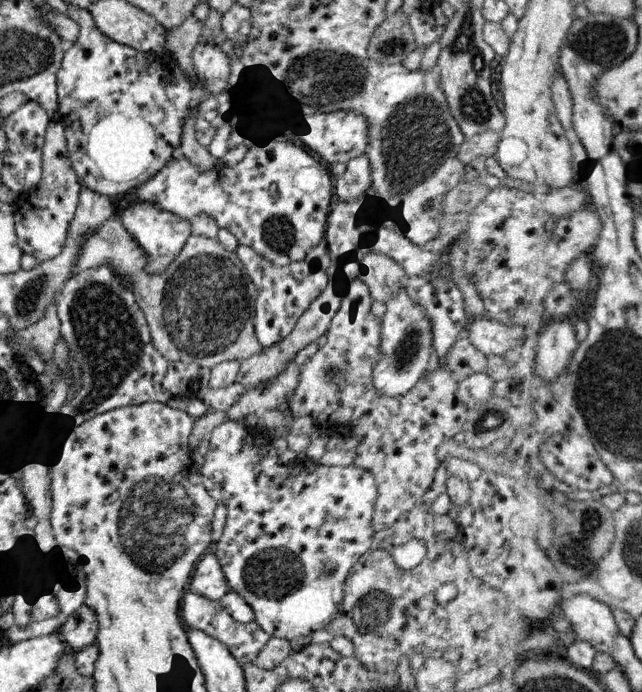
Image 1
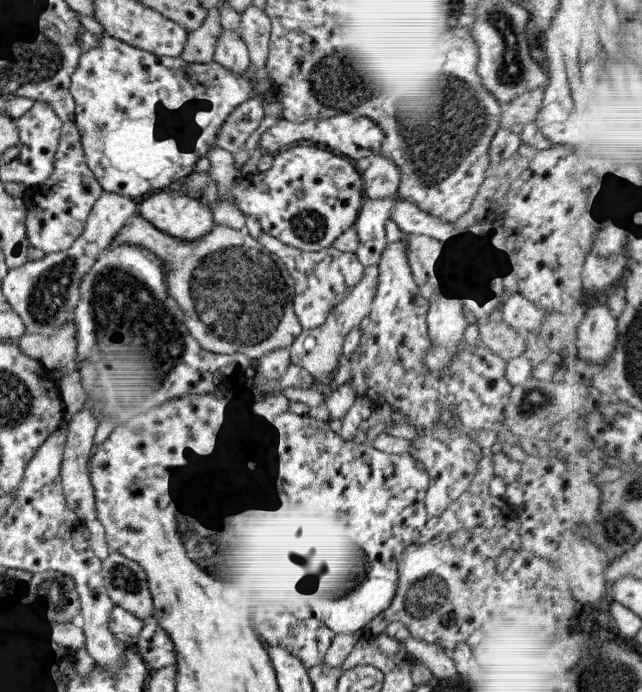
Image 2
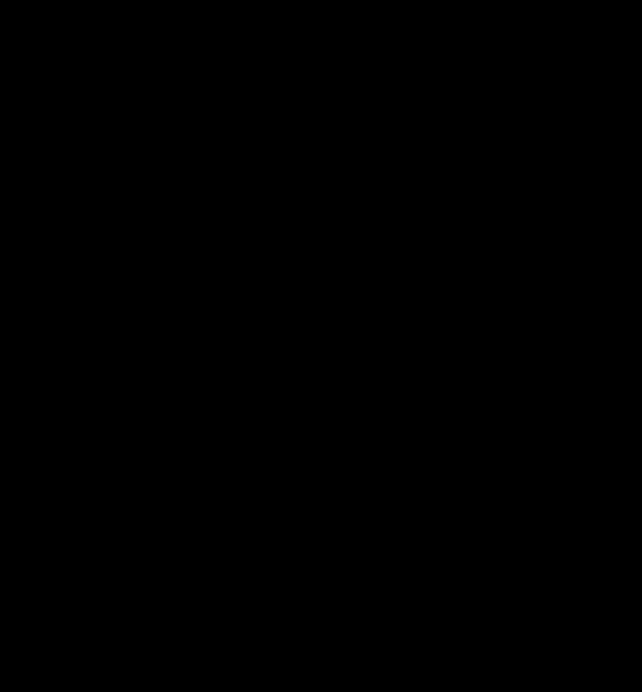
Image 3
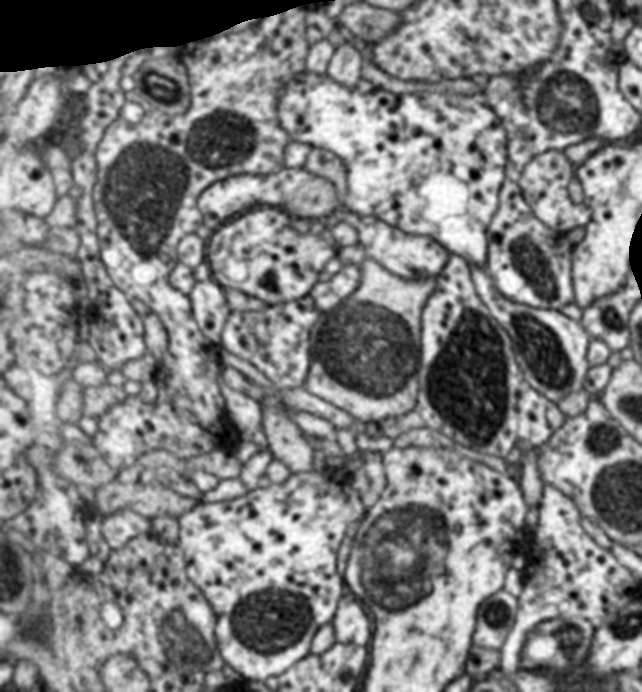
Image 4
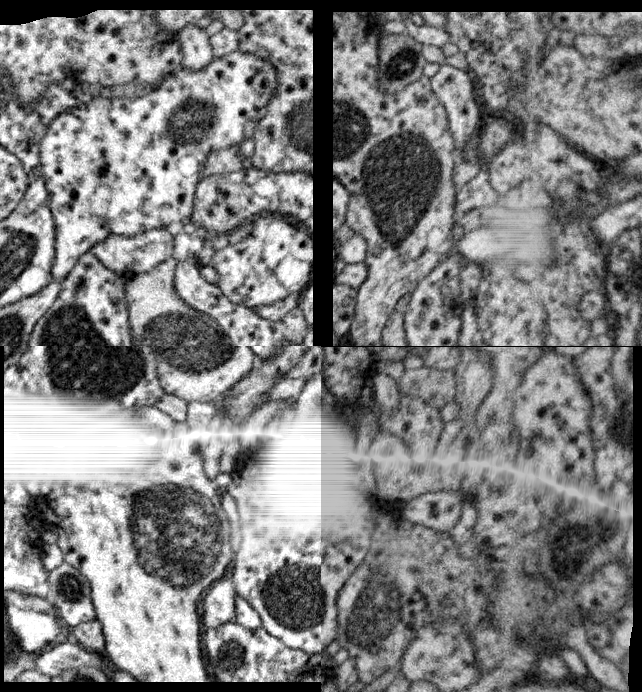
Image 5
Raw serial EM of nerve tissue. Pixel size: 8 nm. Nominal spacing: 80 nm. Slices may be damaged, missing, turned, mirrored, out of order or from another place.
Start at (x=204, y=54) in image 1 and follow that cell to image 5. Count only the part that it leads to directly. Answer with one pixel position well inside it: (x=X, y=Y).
(x=196, y=54)

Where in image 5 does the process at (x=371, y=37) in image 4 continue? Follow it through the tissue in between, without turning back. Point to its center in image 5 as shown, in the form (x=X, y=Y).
(x=177, y=16)

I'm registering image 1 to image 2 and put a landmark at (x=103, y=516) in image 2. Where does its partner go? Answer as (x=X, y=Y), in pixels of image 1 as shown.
(x=56, y=504)

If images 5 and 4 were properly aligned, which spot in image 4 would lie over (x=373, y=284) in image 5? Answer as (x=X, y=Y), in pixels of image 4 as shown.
(x=169, y=290)

